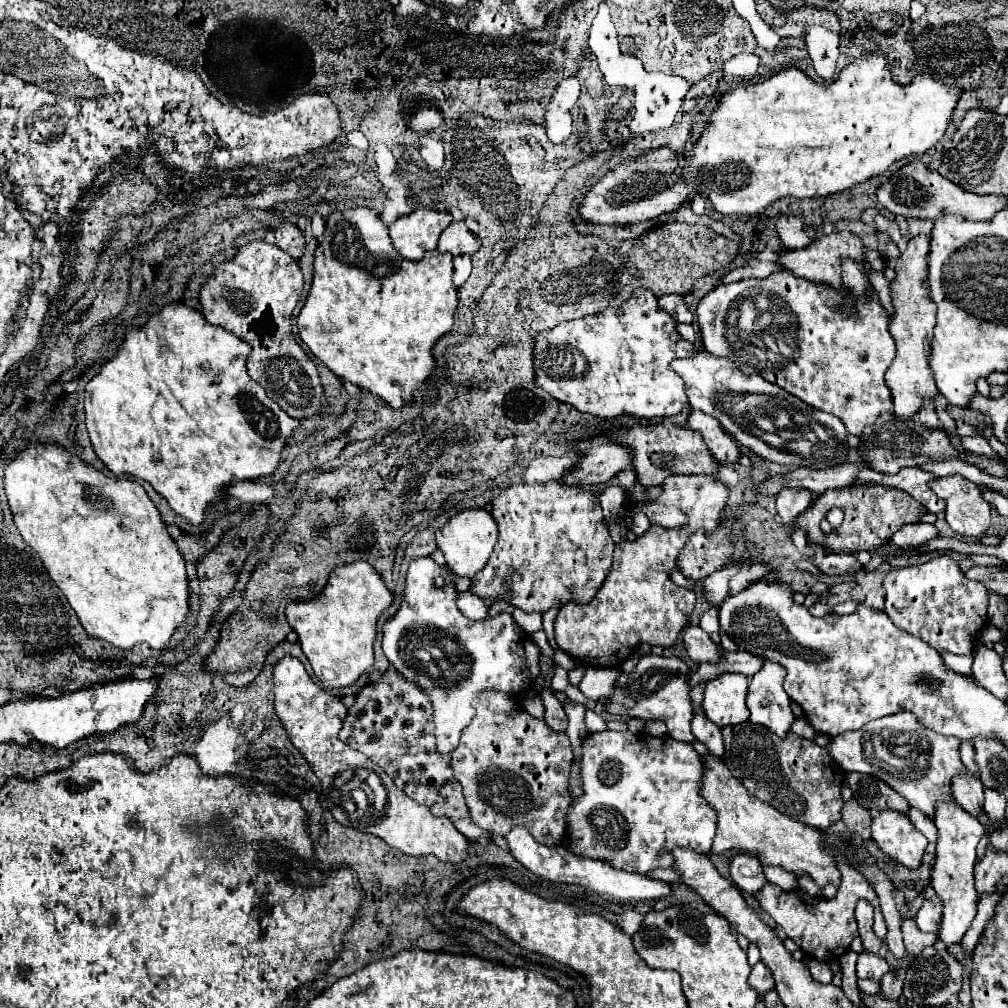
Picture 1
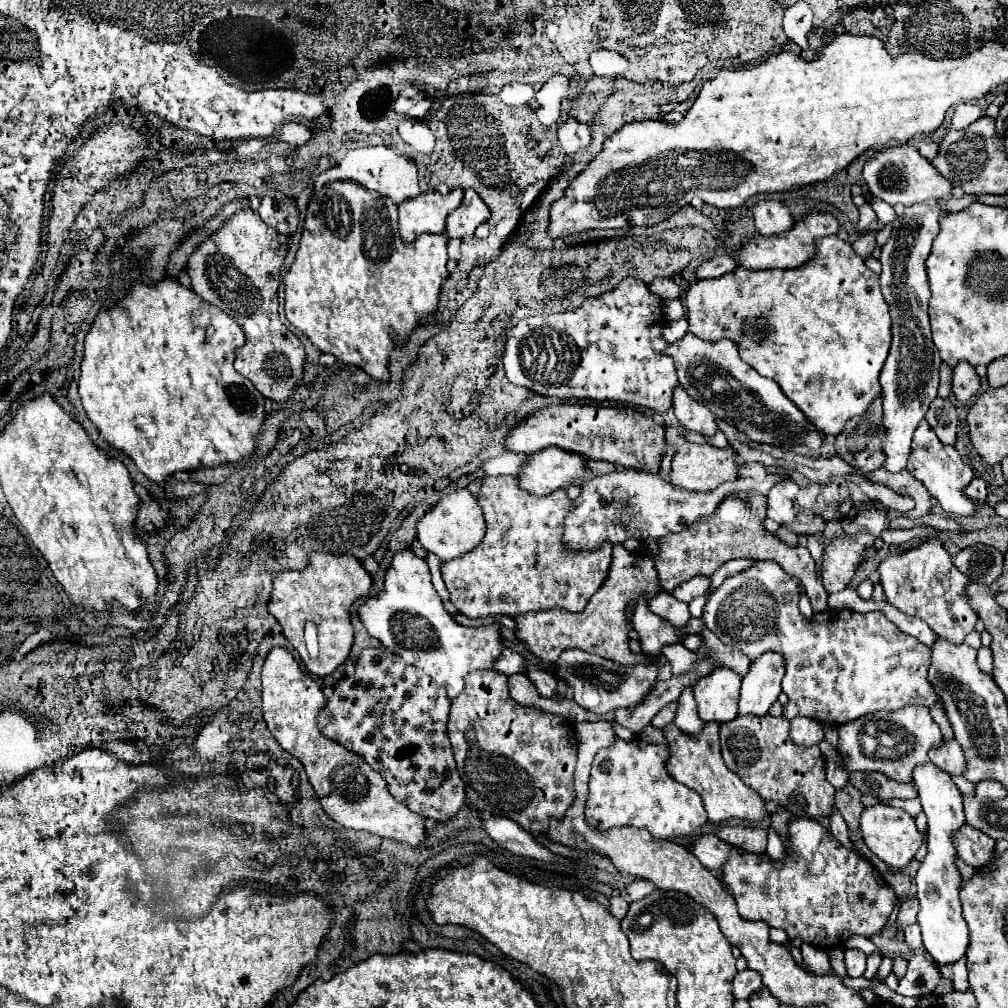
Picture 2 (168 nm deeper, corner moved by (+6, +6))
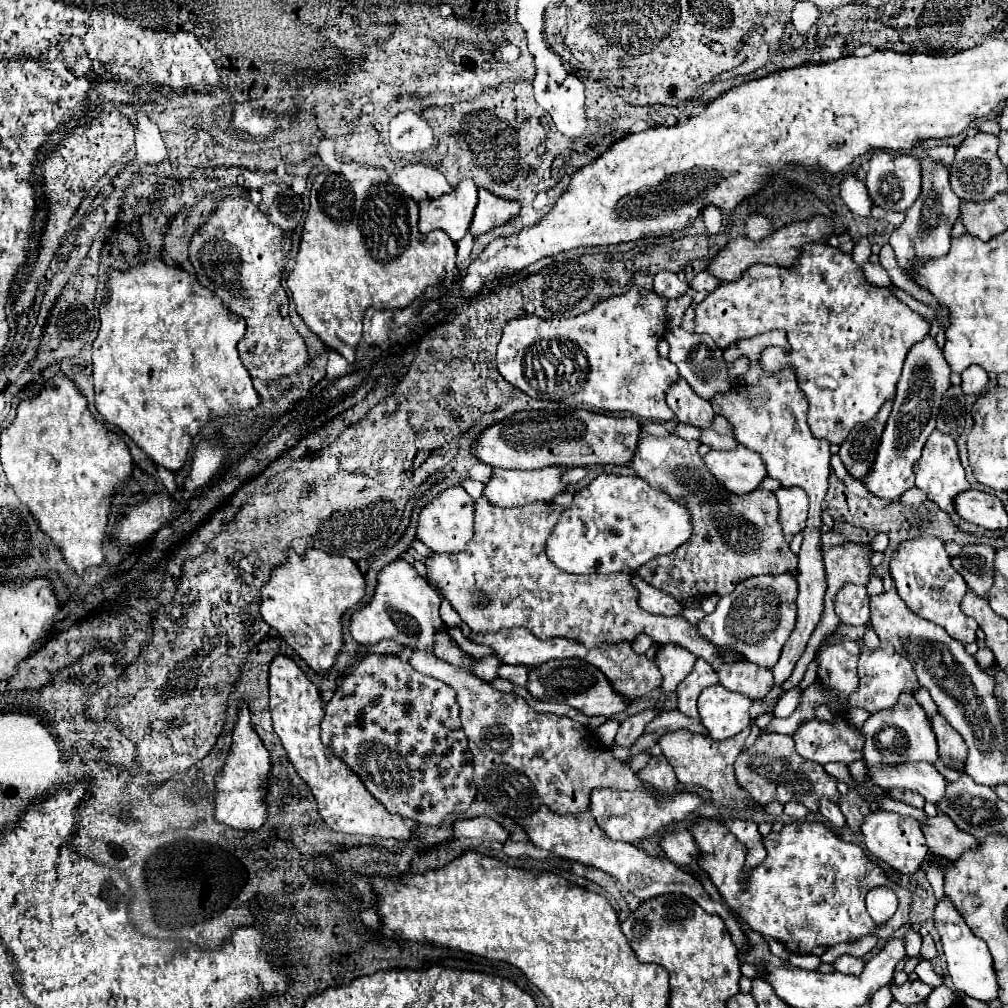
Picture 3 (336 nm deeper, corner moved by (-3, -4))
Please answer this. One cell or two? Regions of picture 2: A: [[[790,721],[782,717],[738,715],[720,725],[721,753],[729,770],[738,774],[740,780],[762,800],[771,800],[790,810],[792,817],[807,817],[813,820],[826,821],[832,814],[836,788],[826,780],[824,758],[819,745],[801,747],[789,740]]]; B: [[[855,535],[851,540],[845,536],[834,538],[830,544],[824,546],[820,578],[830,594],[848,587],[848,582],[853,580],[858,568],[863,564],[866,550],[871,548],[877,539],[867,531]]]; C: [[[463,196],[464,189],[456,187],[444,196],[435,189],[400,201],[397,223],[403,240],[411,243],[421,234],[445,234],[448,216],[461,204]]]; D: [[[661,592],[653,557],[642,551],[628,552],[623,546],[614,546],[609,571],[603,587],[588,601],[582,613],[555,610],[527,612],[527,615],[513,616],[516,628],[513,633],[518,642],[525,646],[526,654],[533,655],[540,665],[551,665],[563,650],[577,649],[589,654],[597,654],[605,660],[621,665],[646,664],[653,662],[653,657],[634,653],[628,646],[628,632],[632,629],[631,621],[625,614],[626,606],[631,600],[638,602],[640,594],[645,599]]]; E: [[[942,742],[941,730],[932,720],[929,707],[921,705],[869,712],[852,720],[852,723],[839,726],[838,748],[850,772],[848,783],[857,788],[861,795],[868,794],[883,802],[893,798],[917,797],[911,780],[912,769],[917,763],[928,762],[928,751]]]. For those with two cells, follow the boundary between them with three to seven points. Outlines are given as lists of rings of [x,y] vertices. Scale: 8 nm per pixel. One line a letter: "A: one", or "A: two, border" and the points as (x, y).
A: one
B: one
C: one
D: one
E: two, border (850, 773), (852, 771), (878, 771), (893, 779), (909, 781), (911, 783)

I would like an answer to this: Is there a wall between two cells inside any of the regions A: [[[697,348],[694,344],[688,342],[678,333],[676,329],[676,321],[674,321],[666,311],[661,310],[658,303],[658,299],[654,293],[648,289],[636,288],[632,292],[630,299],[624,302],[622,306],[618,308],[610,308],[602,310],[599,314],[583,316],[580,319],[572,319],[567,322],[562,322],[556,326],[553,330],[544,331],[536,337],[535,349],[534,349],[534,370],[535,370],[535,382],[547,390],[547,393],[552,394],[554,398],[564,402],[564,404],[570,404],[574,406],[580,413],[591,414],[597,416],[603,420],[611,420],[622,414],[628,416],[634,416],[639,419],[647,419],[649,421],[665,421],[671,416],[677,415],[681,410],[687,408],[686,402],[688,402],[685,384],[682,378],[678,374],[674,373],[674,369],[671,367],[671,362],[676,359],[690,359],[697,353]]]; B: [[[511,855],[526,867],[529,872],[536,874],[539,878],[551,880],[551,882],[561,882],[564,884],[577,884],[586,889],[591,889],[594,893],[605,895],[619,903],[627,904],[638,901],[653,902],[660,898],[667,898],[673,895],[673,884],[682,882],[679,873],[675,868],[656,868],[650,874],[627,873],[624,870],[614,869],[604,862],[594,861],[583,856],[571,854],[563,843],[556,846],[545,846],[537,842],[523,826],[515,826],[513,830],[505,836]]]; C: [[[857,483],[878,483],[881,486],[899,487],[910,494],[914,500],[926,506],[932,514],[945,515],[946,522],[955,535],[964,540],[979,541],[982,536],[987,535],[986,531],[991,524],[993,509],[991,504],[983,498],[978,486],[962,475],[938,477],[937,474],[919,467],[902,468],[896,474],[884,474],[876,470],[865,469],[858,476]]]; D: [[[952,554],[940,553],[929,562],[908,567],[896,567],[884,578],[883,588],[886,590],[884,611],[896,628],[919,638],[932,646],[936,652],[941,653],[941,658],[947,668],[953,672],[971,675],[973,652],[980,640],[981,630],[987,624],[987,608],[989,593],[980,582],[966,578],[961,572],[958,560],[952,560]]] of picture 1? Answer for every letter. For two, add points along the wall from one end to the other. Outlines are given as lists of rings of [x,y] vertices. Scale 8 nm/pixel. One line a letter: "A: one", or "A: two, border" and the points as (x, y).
A: one
B: two, border (645, 875), (667, 881), (672, 885)
C: two, border (938, 478), (929, 487), (943, 499), (945, 504), (943, 514)
D: two, border (941, 653), (951, 652), (965, 656), (972, 655)

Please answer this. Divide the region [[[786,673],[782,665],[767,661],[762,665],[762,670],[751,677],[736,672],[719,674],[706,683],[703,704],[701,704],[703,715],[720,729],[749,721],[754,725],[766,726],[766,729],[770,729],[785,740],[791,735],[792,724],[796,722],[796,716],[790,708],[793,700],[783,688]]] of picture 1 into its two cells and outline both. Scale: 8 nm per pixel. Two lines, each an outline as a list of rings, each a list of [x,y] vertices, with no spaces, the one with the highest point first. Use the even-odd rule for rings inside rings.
[[[767,661],[762,670],[751,676],[746,696],[749,722],[766,726],[784,740],[791,735],[796,716],[790,708],[792,699],[785,692],[786,669],[777,662]]]
[[[726,672],[706,683],[703,715],[720,729],[749,721],[746,696],[751,677],[742,673]]]

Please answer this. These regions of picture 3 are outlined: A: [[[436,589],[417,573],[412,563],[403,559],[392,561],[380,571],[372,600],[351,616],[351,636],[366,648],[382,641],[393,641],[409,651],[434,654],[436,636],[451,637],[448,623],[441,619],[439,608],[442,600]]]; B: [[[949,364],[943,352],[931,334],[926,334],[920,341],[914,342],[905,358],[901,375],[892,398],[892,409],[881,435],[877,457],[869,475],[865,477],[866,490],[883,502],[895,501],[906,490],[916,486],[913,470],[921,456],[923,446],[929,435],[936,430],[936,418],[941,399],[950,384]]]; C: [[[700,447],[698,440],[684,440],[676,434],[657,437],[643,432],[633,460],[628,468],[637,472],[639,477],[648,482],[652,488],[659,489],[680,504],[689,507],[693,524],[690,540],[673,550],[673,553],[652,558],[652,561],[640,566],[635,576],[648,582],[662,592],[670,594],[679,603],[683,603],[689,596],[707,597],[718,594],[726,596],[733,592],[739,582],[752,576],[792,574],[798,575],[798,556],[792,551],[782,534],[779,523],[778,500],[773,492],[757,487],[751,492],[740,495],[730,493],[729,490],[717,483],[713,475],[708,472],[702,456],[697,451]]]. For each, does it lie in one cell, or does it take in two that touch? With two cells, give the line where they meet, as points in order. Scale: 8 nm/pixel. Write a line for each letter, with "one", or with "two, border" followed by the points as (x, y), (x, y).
A: one
B: one
C: one

